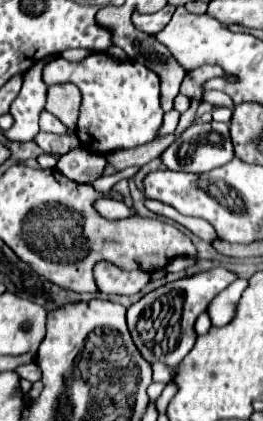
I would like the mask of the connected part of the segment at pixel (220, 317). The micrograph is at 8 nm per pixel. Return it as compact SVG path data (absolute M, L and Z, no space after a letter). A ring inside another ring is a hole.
M237 279L235 283L231 283L223 293L219 293L207 307L207 313L211 317L212 325L215 327L223 327L227 325L233 317L235 317L235 309L239 303L239 297L243 293L243 289L247 287L245 279Z

